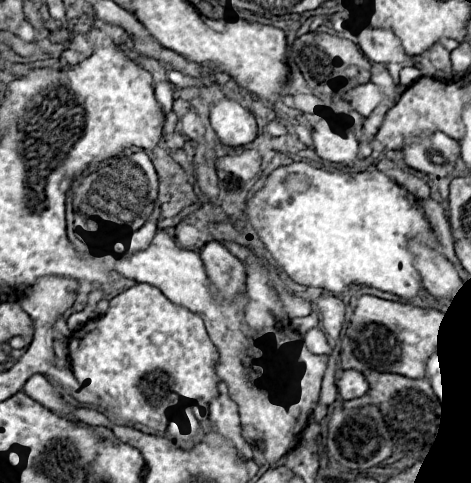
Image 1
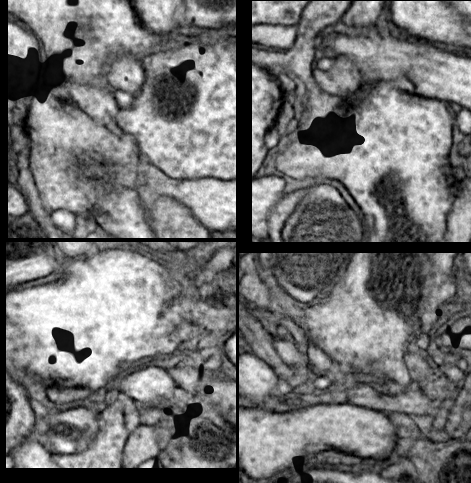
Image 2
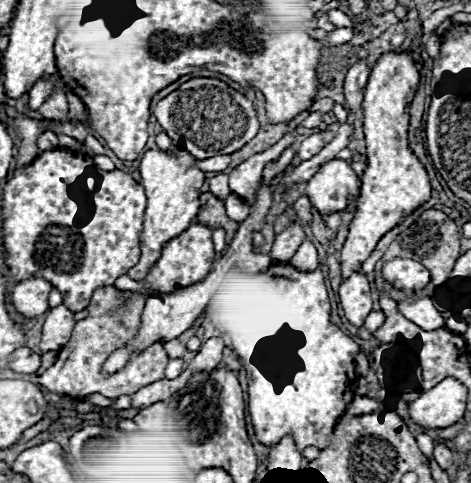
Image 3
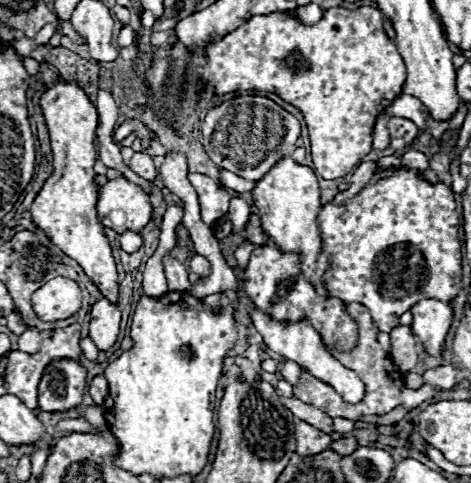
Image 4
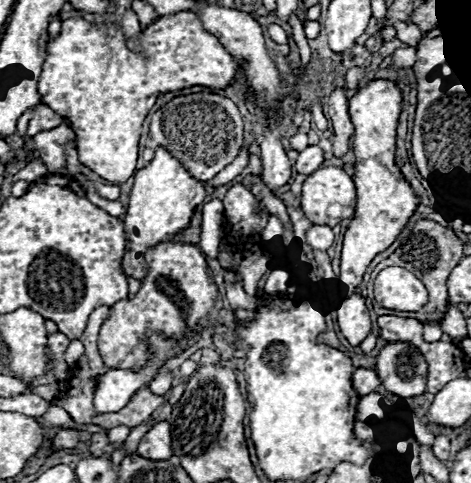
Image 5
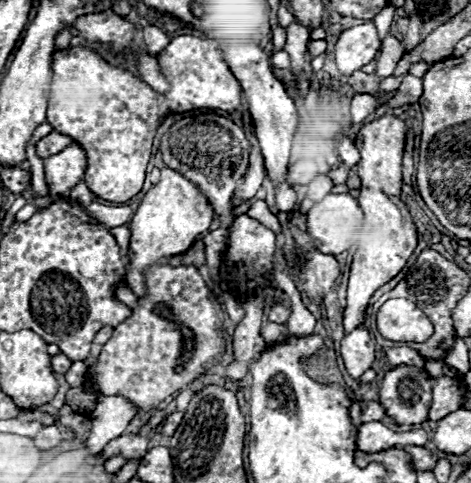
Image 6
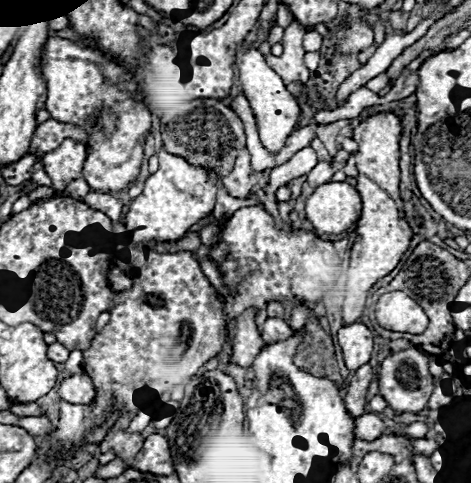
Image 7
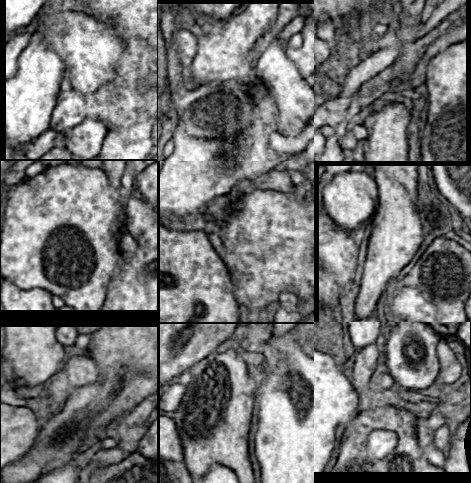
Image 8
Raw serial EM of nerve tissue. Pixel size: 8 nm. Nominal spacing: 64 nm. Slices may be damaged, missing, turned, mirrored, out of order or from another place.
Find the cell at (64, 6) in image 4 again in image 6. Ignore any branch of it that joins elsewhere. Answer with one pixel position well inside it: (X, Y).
(391, 53)

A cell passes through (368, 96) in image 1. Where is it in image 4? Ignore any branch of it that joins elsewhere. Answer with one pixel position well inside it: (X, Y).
(30, 339)

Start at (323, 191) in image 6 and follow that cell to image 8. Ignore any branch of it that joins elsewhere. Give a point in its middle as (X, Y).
(332, 155)

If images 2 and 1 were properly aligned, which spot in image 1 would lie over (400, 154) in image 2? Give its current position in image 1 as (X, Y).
(2, 225)

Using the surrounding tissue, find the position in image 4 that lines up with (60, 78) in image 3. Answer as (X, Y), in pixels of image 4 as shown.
(397, 98)

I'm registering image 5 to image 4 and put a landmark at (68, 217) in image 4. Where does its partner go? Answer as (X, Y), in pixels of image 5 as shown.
(384, 206)

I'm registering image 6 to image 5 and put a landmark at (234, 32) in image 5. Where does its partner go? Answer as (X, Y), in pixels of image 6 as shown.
(244, 59)

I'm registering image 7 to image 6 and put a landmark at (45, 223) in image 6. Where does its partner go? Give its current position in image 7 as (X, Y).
(43, 213)

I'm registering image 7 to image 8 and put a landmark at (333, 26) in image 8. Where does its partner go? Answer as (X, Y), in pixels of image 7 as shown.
(320, 39)

